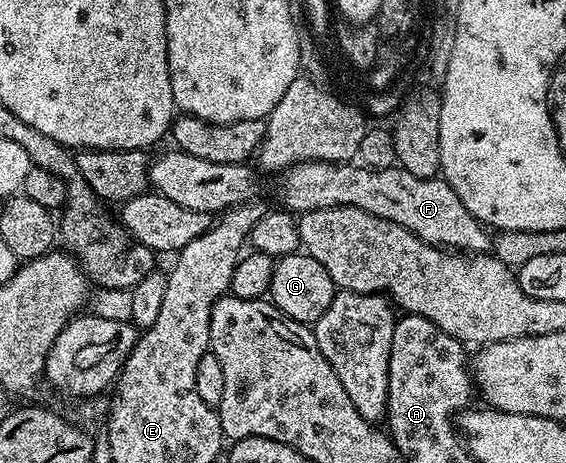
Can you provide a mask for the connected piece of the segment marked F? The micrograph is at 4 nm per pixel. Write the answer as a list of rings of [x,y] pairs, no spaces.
[[[310,160],[283,169],[279,180],[279,200],[292,214],[312,212],[333,206],[353,206],[405,226],[417,238],[440,248],[468,254],[483,254],[492,247],[488,229],[480,224],[457,198],[457,194],[442,178],[417,178],[404,168],[368,168],[358,162]]]

